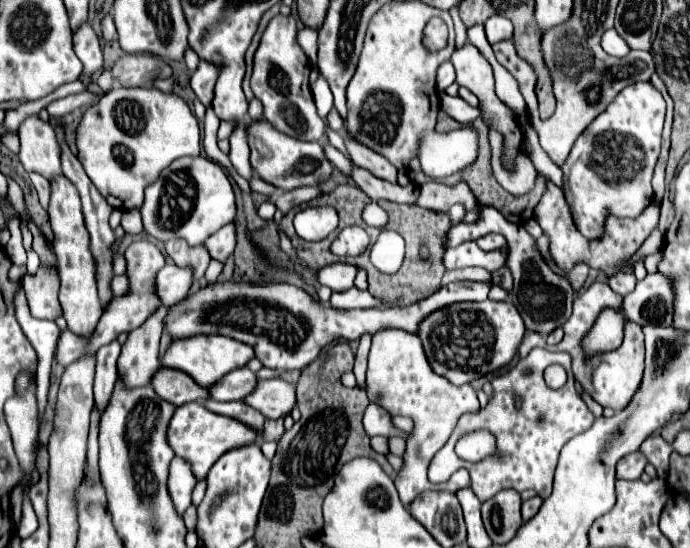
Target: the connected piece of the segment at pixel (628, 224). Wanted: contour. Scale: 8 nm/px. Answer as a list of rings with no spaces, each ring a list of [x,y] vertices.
[[[552,182],[546,184],[546,190],[544,190],[538,206],[534,208],[534,220],[542,226],[544,234],[550,238],[550,254],[562,272],[570,272],[574,264],[586,262],[590,268],[602,270],[608,276],[612,276],[614,268],[622,260],[628,260],[640,248],[640,244],[652,234],[652,230],[658,228],[658,216],[660,216],[660,204],[654,204],[654,200],[652,200],[652,204],[636,220],[616,220],[616,218],[608,220],[604,236],[600,240],[590,242],[582,234],[578,234],[576,224],[570,214],[570,206],[564,200],[564,192],[558,186],[554,186]]]

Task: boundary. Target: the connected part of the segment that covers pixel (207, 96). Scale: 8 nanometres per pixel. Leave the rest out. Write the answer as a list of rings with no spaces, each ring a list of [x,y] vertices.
[[[200,60],[196,72],[192,74],[192,80],[190,80],[192,90],[196,92],[196,96],[200,98],[200,102],[204,106],[210,106],[210,102],[212,102],[212,92],[214,92],[218,72],[220,72],[218,64],[208,62],[208,60]]]

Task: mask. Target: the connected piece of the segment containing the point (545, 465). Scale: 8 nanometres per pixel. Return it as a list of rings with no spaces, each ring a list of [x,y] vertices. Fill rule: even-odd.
[[[532,348],[532,352],[524,360],[520,360],[512,370],[496,376],[492,380],[492,386],[494,386],[494,398],[480,412],[464,414],[460,418],[446,446],[432,458],[428,468],[428,478],[432,484],[438,484],[450,478],[450,466],[464,466],[470,472],[472,490],[480,502],[490,500],[492,496],[496,496],[500,490],[506,488],[514,488],[518,492],[534,488],[540,494],[540,498],[546,498],[552,492],[552,478],[562,446],[570,438],[586,432],[594,422],[592,412],[576,392],[576,380],[572,374],[572,356],[568,356],[568,352],[550,352],[544,348]],[[550,364],[562,364],[564,370],[568,370],[568,382],[558,390],[552,390],[544,382],[544,370]],[[516,394],[520,394],[524,400],[522,408],[518,410],[514,406]],[[478,428],[494,432],[496,454],[480,462],[464,462],[456,456],[454,442],[460,438],[460,434]]]

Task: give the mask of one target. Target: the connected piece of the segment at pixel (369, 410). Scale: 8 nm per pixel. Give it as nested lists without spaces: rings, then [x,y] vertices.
[[[370,403],[364,412],[363,426],[368,436],[384,436],[387,438],[401,437],[407,440],[408,433],[404,433],[398,428],[394,428],[391,415],[382,407],[375,403]]]

